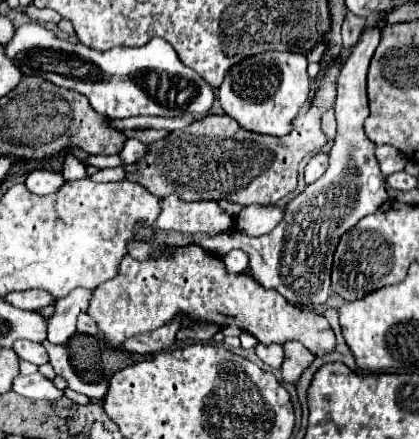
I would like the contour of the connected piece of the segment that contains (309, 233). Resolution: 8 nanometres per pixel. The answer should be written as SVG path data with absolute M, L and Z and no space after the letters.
M380 22L366 26L358 44L348 52L340 74L338 74L338 96L336 96L336 120L338 132L334 146L330 150L330 166L316 182L308 184L294 200L284 208L284 218L280 224L264 236L252 238L236 230L224 234L184 234L156 230L146 242L132 242L128 254L136 260L146 260L158 246L188 246L198 244L208 252L226 254L232 248L242 248L250 254L250 272L264 286L278 290L286 300L300 306L320 306L330 296L330 272L334 262L334 252L340 236L356 226L364 216L374 214L386 200L386 180L378 166L374 154L376 144L364 132L364 120L368 118L368 98L366 98L366 72L374 50L380 44L382 34Z

